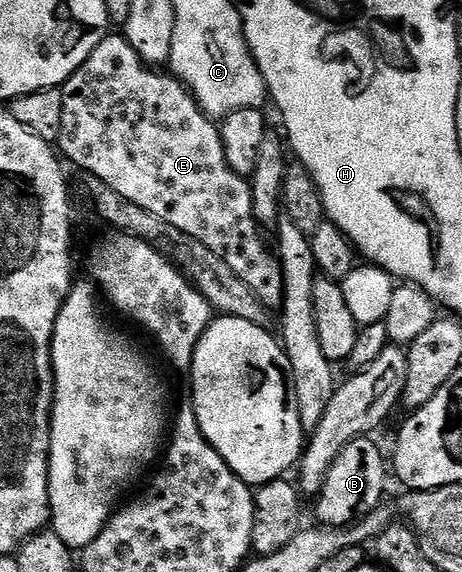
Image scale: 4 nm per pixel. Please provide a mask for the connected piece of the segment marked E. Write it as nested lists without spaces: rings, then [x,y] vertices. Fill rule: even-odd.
[[[109,33],[105,35],[98,45],[98,49],[94,49],[94,53],[90,53],[90,57],[86,57],[83,65],[62,84],[62,133],[58,140],[59,154],[65,160],[68,158],[74,166],[81,167],[81,172],[84,175],[93,175],[98,177],[98,181],[106,181],[106,185],[110,185],[110,189],[114,189],[114,193],[119,193],[122,197],[134,201],[134,205],[142,205],[142,209],[146,209],[149,213],[155,213],[157,217],[162,217],[162,221],[166,221],[171,227],[181,231],[183,235],[188,235],[197,243],[206,245],[206,249],[210,249],[210,253],[217,255],[229,271],[234,272],[238,277],[242,277],[242,281],[246,281],[246,285],[250,285],[250,289],[262,301],[264,307],[269,309],[283,307],[284,278],[282,277],[280,261],[270,250],[270,247],[270,252],[268,252],[268,247],[264,244],[263,237],[260,236],[261,228],[252,215],[252,188],[249,180],[230,169],[230,165],[226,161],[226,153],[222,149],[219,126],[200,108],[187,87],[175,75],[171,73],[159,75],[156,71],[159,70],[153,69],[149,64],[140,60],[138,53],[134,53],[134,49],[129,45],[123,34]]]

